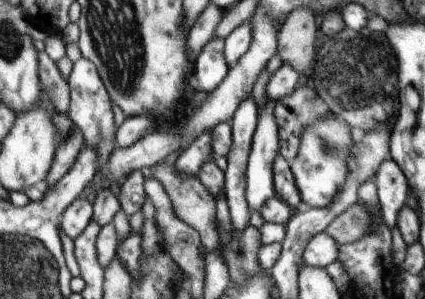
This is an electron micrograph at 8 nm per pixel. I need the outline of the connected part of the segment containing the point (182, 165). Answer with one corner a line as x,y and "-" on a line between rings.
207,130
203,134
199,134
185,151
180,154
179,158
175,162
175,170
181,172
181,174
189,174
193,178
199,179
199,170
203,166
205,160
213,157
213,152
211,152
211,138
212,130

